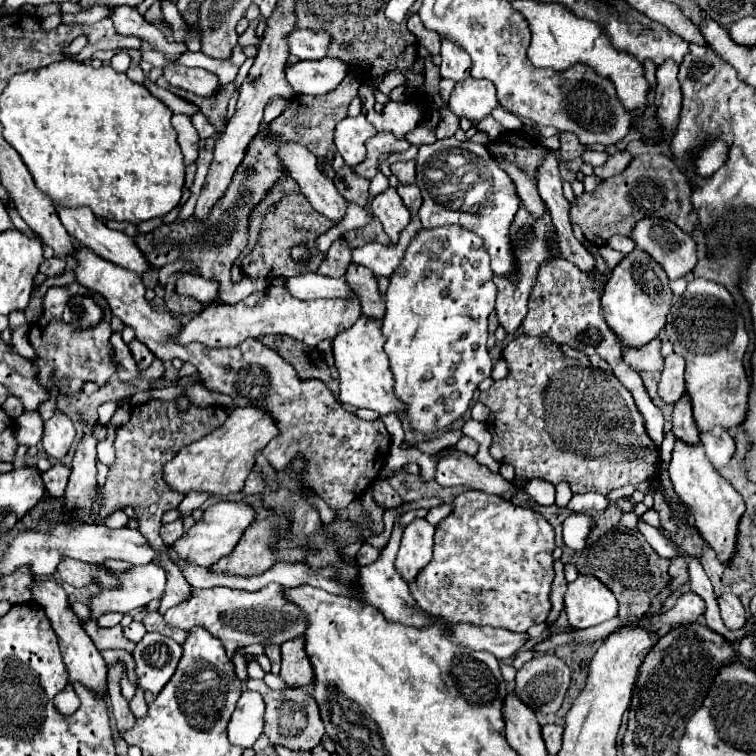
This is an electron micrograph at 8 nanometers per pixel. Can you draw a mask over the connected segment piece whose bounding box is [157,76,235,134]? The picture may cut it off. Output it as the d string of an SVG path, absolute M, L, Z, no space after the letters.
M163 76L157 78L157 84L159 84L161 88L169 88L169 90L171 90L173 94L177 94L179 98L183 98L183 100L191 102L193 106L197 106L197 108L209 118L209 122L217 128L217 134L223 132L226 125L227 105L231 94L233 94L233 90L235 90L233 84L221 85L221 88L219 88L219 94L221 94L221 96L213 96L213 98L203 98L203 96L195 96L195 94L191 94L191 92L173 88L173 86L169 86L169 82L167 82Z

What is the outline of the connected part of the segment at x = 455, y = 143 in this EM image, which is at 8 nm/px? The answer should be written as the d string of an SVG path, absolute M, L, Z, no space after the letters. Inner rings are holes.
M453 136L429 146L419 146L417 186L423 196L423 206L419 210L423 228L459 224L479 234L489 250L493 274L515 278L517 266L509 226L519 210L519 196L511 178L497 166L483 144L473 142L471 148L469 142L461 142Z

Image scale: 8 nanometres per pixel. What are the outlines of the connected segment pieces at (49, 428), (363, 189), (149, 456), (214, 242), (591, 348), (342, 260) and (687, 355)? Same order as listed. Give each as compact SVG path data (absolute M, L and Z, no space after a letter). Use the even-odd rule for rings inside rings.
M55 410L55 414L45 422L45 436L43 436L43 450L47 452L49 458L63 458L69 450L69 446L75 440L75 426L71 422L71 418L61 412Z
M343 166L341 170L337 170L335 180L337 190L341 192L341 196L349 202L355 202L359 206L367 204L367 192L369 192L369 180L355 176L351 166Z
M149 400L147 404L135 406L131 412L131 420L117 428L115 462L109 468L105 486L97 488L91 516L103 522L109 514L123 510L125 506L131 506L139 514L141 534L145 534L151 546L155 546L155 550L161 552L161 548L165 548L165 544L159 538L161 516L167 510L177 508L185 498L181 496L181 492L173 492L173 488L169 488L169 484L163 482L161 468L181 448L185 448L185 444L193 444L193 440L199 440L201 436L207 436L209 432L217 430L225 422L225 418L227 410L223 406L209 406L209 408L189 406L187 412L179 412L175 408L175 402L161 402L161 400Z
M351 70L344 80L329 94L321 96L298 95L293 98L289 108L273 120L271 124L261 124L257 136L247 148L247 154L239 166L239 170L233 176L233 182L225 196L219 200L217 206L213 206L213 214L209 216L207 222L197 222L195 218L189 218L185 222L177 220L173 224L163 224L157 230L149 234L139 234L137 236L137 248L145 254L149 260L151 268L161 268L169 262L175 262L181 258L185 264L195 266L201 276L209 280L217 280L220 285L219 298L222 303L236 304L253 292L260 292L268 287L266 278L244 278L233 283L231 280L231 264L235 258L245 250L247 246L247 220L249 212L253 206L257 206L263 198L265 192L285 174L283 166L275 154L281 142L299 142L307 146L319 160L331 162L335 154L335 144L333 144L333 130L339 120L347 116L347 106L351 100L358 95L361 86L359 73Z
M563 258L553 260L551 264L541 264L537 282L529 296L529 314L523 320L523 330L529 336L547 336L559 346L569 344L587 356L591 354L601 356L611 366L611 370L621 380L621 384L625 384L625 388L629 388L629 392L633 394L635 404L641 412L641 418L645 420L645 432L649 432L649 438L653 440L653 444L663 442L663 422L665 422L663 414L647 396L641 376L623 362L621 340L617 340L617 336L613 336L611 328L605 324L605 318L601 316L599 292L593 290L591 278L587 274L583 274L579 268L575 268Z
M339 238L327 250L327 258L321 262L317 272L329 278L343 278L349 264L351 264L351 248L343 238Z
M691 278L687 282L687 290L669 310L665 332L673 344L673 352L685 358L685 394L691 400L693 418L701 430L705 454L715 468L721 468L735 452L733 436L727 430L743 422L747 408L749 380L743 356L749 346L749 334L745 330L743 316L725 286L703 278Z

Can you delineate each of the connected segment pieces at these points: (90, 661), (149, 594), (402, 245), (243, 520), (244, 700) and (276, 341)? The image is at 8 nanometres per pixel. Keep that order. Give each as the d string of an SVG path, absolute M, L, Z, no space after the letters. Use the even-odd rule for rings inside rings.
M33 580L31 596L33 596L33 602L37 602L45 610L45 614L49 616L49 622L53 624L53 630L55 630L55 634L59 638L63 660L65 660L67 670L69 670L69 680L71 682L81 682L83 686L91 688L97 696L105 698L105 690L107 690L107 664L105 664L103 656L99 654L99 650L95 648L93 640L83 630L81 620L71 610L71 604L67 600L65 588L59 582L55 582L55 580L43 580L43 582Z
M155 562L145 566L133 566L129 572L117 574L121 580L119 588L99 590L99 596L91 600L93 618L105 612L131 612L135 608L147 606L151 600L161 598L165 590L165 570Z
M403 230L397 246L383 246L377 242L369 242L353 250L353 262L369 268L375 276L391 276L393 270L399 266L401 256L410 241L411 237L406 230Z
M221 500L213 506L209 506L203 512L203 518L199 522L195 522L195 526L187 534L183 534L181 540L177 540L173 544L173 548L181 558L189 558L189 562L195 562L199 566L217 564L217 560L221 556L227 556L237 546L237 540L243 536L245 528L253 520L255 520L255 510L247 502L243 502L243 500L239 500L239 502Z
M243 690L229 720L229 740L241 748L251 748L263 732L263 712L265 704L261 694Z
M261 336L259 340L267 348L281 354L289 364L293 364L293 368L297 370L299 376L317 378L317 380L325 382L325 386L333 392L335 398L339 396L339 382L331 378L329 366L325 364L325 360L323 360L323 366L319 364L319 358L315 356L315 352L311 348L301 346L301 342L297 342L289 336Z

